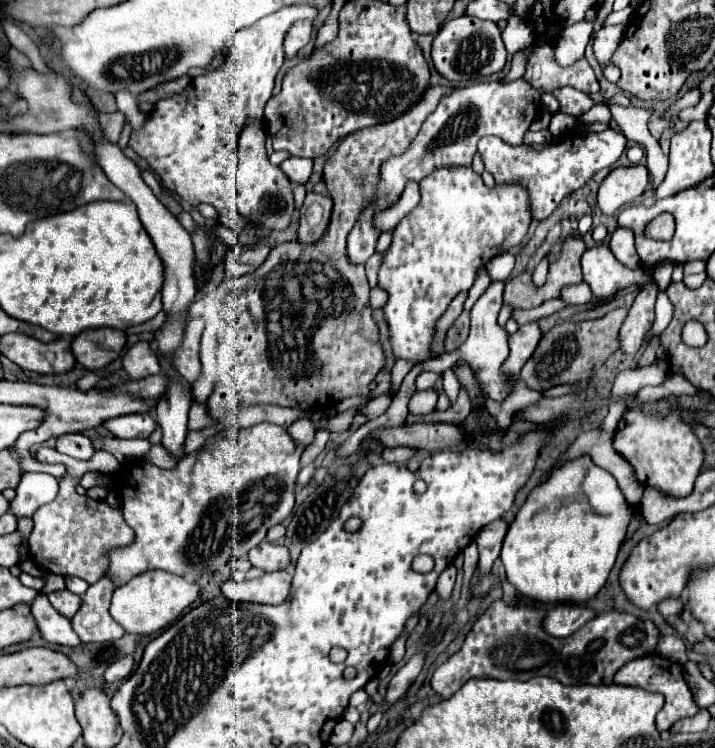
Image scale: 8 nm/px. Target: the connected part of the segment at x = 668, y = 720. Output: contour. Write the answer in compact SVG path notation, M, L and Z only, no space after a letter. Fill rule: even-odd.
M647 655L647 657L639 657L635 661L629 661L627 665L623 665L617 671L615 683L655 691L655 693L661 693L665 697L665 705L657 713L657 729L659 731L667 731L675 721L685 719L685 717L693 717L699 711L699 705L693 699L693 691L691 691L687 679L685 679L685 669L679 663L669 661L661 655Z

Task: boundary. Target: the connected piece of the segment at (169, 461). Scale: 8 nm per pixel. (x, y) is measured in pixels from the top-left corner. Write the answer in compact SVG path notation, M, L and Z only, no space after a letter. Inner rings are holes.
M161 443L153 445L151 451L147 453L147 457L151 457L151 461L155 461L159 467L165 467L165 469L169 469L177 463L177 459L173 455L169 455L169 451L165 447L161 447Z

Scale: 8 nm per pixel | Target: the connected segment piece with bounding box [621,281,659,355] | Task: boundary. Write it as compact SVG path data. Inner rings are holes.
M647 281L629 309L629 315L621 327L621 347L627 355L633 355L639 349L641 341L645 339L647 331L651 329L651 325L655 321L653 309L655 309L657 291L659 291L657 283Z

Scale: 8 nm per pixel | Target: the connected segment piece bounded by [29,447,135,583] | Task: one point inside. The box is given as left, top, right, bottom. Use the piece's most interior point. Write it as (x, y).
(71, 534)

